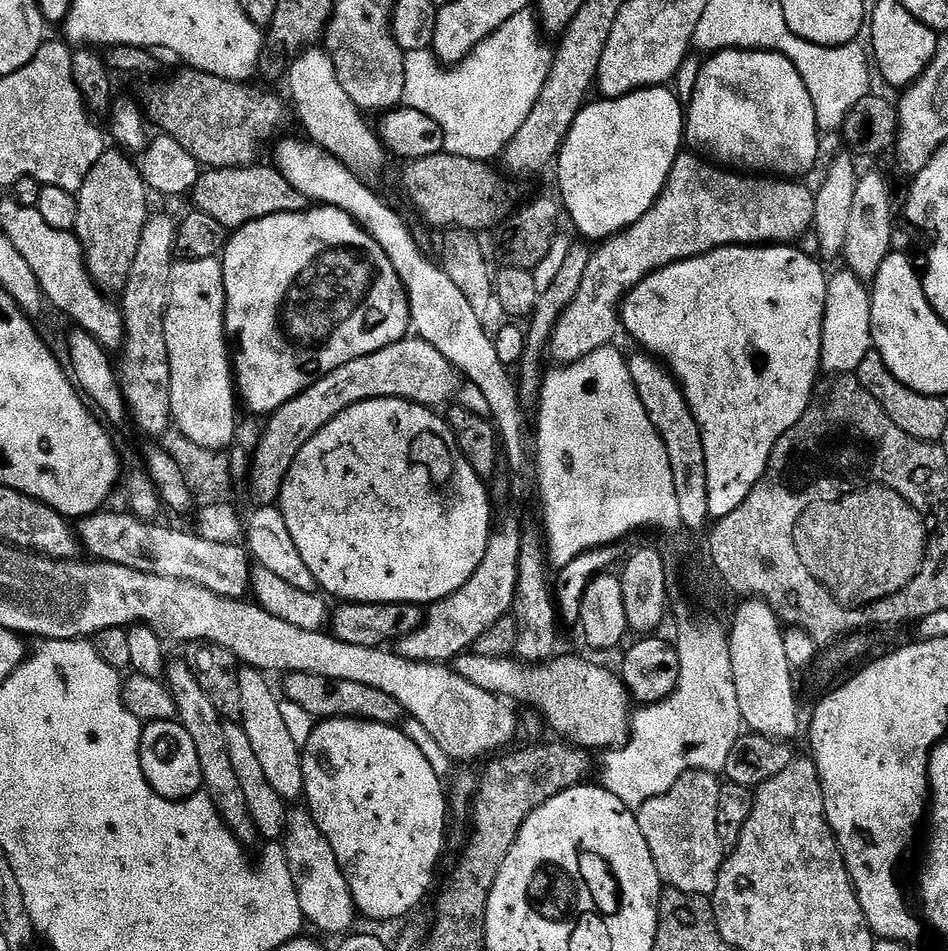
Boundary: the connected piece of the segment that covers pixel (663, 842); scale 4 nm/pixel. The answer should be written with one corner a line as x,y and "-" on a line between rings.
684,772
670,789
643,802
637,809
637,822
646,844
650,846
651,858
658,870
660,881
667,887
684,893
710,896
717,884
717,874
723,864
726,850
720,846
716,826
716,804
721,783
711,772

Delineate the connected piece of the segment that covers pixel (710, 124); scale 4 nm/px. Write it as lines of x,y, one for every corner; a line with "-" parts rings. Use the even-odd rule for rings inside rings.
739,46
729,47
727,52
717,52
709,55
708,60
700,68
696,76
696,85
692,88
692,101
686,104
686,119
684,121
684,137
688,144
692,143
697,153
717,165
740,174
767,174
773,178
804,178
804,175
816,164
820,156
820,139
822,133
816,126
816,111
810,98
810,90
806,90
806,82
802,74
792,64
791,59
783,52
766,52
763,50
745,50

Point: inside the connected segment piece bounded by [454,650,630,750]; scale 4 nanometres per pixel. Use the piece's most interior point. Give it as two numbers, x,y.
587,705

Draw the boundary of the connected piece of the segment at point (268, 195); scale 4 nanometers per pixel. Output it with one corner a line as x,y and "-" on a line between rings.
276,166
260,167
214,168
205,171
190,192
190,199
196,203
193,205
220,222
227,230
241,228
255,220
270,218
274,214
303,212
309,207
310,201
290,186
290,182

